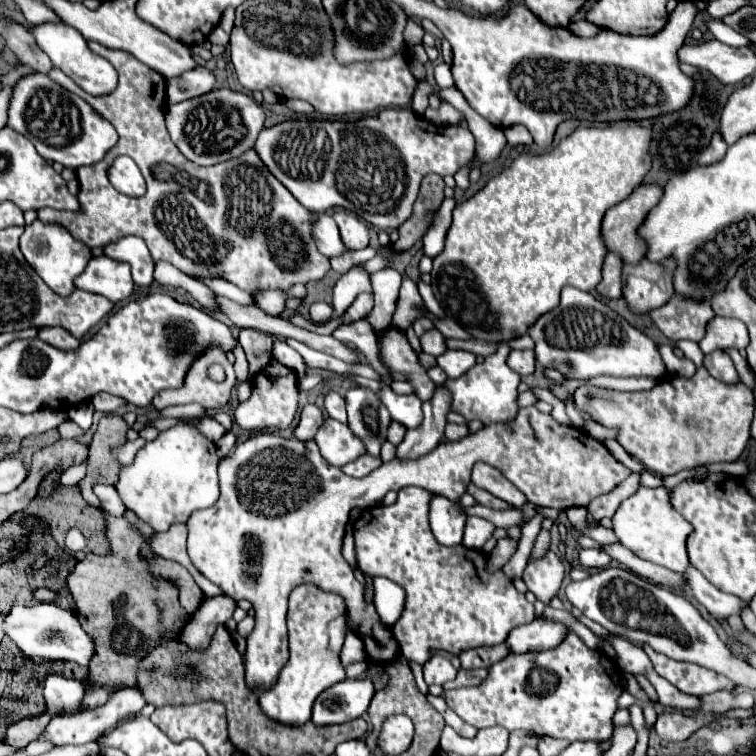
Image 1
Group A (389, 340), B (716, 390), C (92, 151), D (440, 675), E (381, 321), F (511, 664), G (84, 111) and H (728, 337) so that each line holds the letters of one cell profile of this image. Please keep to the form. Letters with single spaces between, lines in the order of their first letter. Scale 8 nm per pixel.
A
B
C G
D
E
F
H

